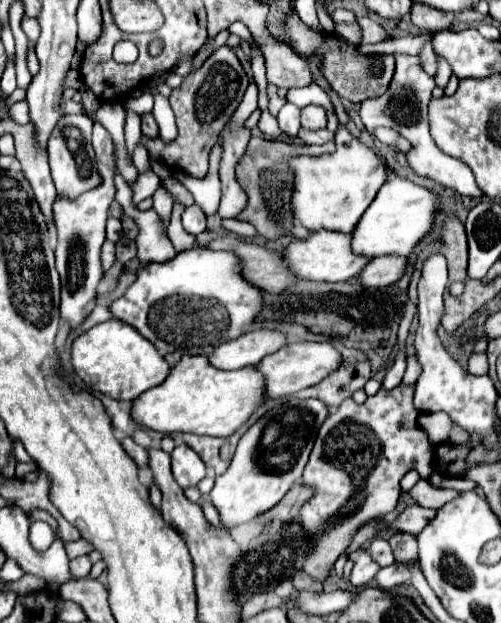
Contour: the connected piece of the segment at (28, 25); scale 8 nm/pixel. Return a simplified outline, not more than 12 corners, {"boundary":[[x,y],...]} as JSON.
{"boundary":[[22,18],[22,30],[28,38],[28,48],[38,40],[36,18]]}

